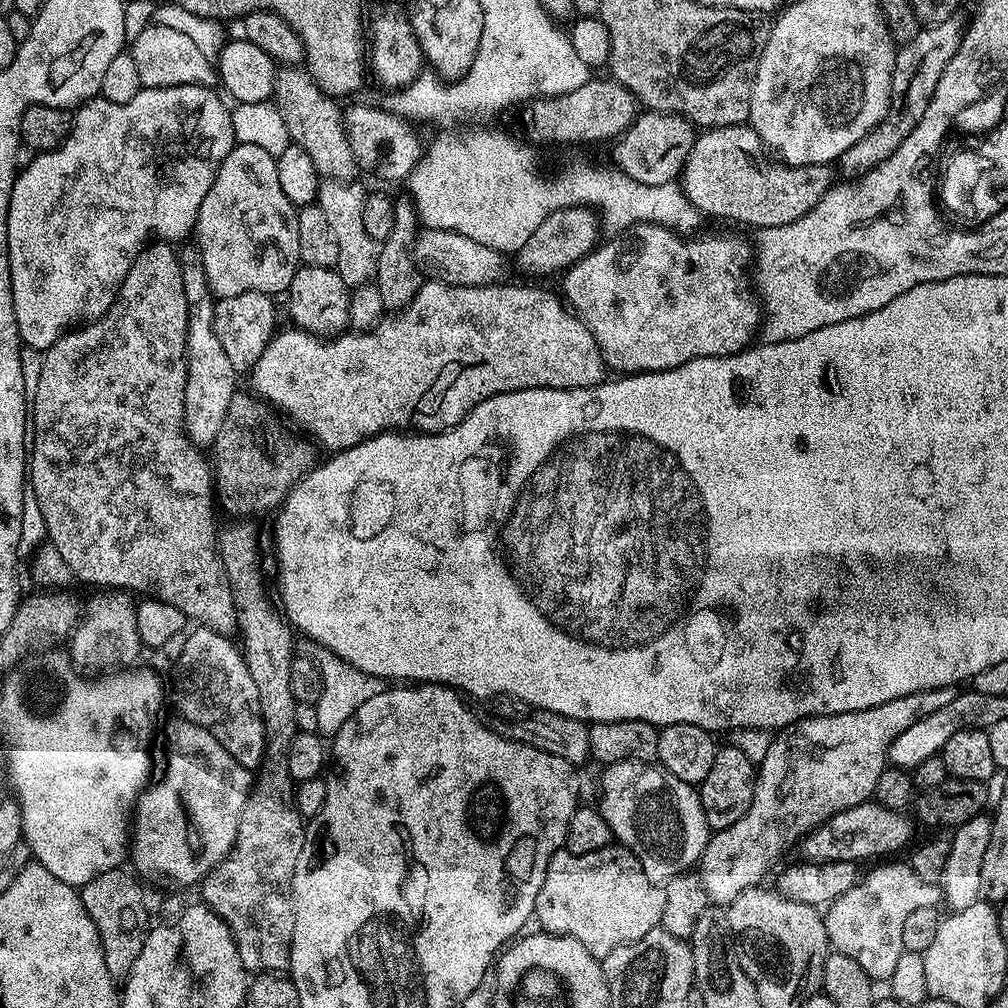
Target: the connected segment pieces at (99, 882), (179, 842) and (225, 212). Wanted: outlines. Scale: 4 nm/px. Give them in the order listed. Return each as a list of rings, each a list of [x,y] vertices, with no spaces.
[[[118,867],[98,874],[98,878],[86,882],[79,889],[82,906],[86,906],[86,914],[90,914],[98,930],[98,938],[102,942],[106,958],[106,970],[110,970],[113,978],[128,977],[138,954],[142,954],[142,946],[150,931],[148,904],[140,889],[141,881],[131,871],[124,871],[123,867]]]
[[[180,718],[177,721],[176,729],[168,736],[168,761],[164,764],[160,781],[149,783],[136,802],[134,819],[130,824],[130,864],[132,860],[131,867],[141,877],[153,876],[156,880],[173,880],[176,884],[196,886],[235,847],[236,824],[253,788],[254,776],[249,768],[234,762],[230,750],[226,750],[214,734],[202,730],[202,726],[191,724],[189,720]]]
[[[237,144],[230,154],[226,154],[210,190],[206,190],[206,198],[202,198],[194,229],[194,236],[200,239],[198,247],[213,296],[234,298],[234,294],[261,292],[275,297],[276,292],[287,293],[290,282],[294,282],[294,274],[302,267],[298,250],[297,211],[297,205],[292,204],[286,194],[282,194],[275,156],[266,154],[266,150],[258,146],[245,144]]]

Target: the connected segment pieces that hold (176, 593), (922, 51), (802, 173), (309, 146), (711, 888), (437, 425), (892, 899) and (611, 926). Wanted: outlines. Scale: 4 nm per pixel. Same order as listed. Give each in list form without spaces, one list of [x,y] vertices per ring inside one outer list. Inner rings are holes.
[[[153,242],[147,248],[142,249],[138,254],[138,258],[134,258],[134,262],[130,266],[130,270],[126,274],[122,286],[116,292],[116,300],[110,306],[107,314],[101,316],[98,320],[85,323],[75,330],[65,332],[64,336],[58,342],[54,342],[54,346],[43,349],[43,354],[42,374],[38,378],[38,394],[34,394],[34,402],[30,406],[30,459],[26,464],[26,476],[30,481],[30,487],[34,492],[34,496],[37,498],[38,510],[41,511],[46,530],[48,531],[47,543],[61,556],[62,561],[66,562],[71,575],[76,580],[80,579],[84,584],[97,584],[98,587],[104,588],[100,590],[110,590],[106,588],[130,588],[134,592],[144,592],[140,594],[151,594],[157,600],[172,604],[178,611],[184,613],[189,621],[196,620],[192,622],[195,622],[197,625],[212,628],[216,632],[225,634],[235,633],[237,631],[236,607],[234,606],[234,598],[228,585],[228,579],[224,573],[224,567],[220,561],[218,529],[216,530],[216,520],[212,517],[212,508],[214,512],[214,477],[212,475],[212,466],[209,457],[205,453],[203,456],[200,453],[199,446],[191,440],[193,437],[190,435],[185,423],[186,378],[188,377],[188,307],[186,306],[186,290],[182,290],[182,270],[180,269],[180,258],[177,249],[168,242]]]
[[[955,15],[946,22],[921,27],[918,38],[897,51],[892,71],[892,101],[888,103],[888,112],[876,131],[868,132],[861,140],[854,142],[850,150],[840,155],[838,176],[841,181],[855,182],[861,176],[870,174],[870,170],[882,166],[882,162],[886,162],[886,158],[890,158],[890,154],[894,154],[894,150],[898,150],[898,146],[910,138],[910,130],[922,122],[922,114],[926,114],[926,106],[930,106],[930,98],[934,98],[934,90],[938,90],[938,78],[942,78],[942,70],[946,70],[946,66],[950,66],[950,58],[958,54],[962,35],[960,19],[959,15]]]
[[[748,124],[709,128],[697,135],[678,183],[685,199],[697,212],[705,217],[717,216],[720,220],[749,224],[753,230],[793,224],[833,187],[834,172],[829,165],[807,164],[793,168],[783,162],[771,164],[768,159],[769,153],[760,136]]]
[[[300,66],[277,67],[272,100],[278,114],[282,114],[282,122],[286,122],[286,130],[292,143],[302,146],[302,150],[310,154],[321,178],[350,181],[357,179],[358,165],[354,150],[350,150],[350,138],[344,129],[341,105],[336,105],[339,103],[316,85],[307,70]]]
[[[951,684],[934,690],[906,694],[902,698],[893,698],[891,702],[882,702],[882,706],[874,706],[870,710],[858,710],[837,716],[811,716],[799,720],[797,724],[789,724],[786,730],[773,739],[766,758],[762,758],[757,767],[750,810],[746,810],[746,814],[729,828],[713,831],[709,835],[706,850],[698,861],[698,875],[704,883],[709,901],[716,906],[727,906],[734,902],[734,898],[738,898],[742,890],[757,887],[763,881],[760,879],[771,870],[772,863],[792,843],[793,847],[834,814],[869,803],[875,797],[879,776],[885,772],[888,751],[894,738],[898,738],[902,730],[914,726],[918,718],[934,714],[934,710],[942,710],[942,706],[954,702],[957,693],[957,685]]]
[[[428,278],[408,305],[385,315],[376,327],[369,328],[366,332],[348,330],[341,335],[325,339],[295,326],[289,327],[289,332],[277,331],[266,346],[266,350],[262,350],[262,358],[258,358],[258,362],[252,368],[250,373],[252,388],[265,405],[271,406],[277,413],[285,412],[302,431],[309,432],[322,447],[329,448],[327,450],[329,453],[335,454],[345,452],[348,448],[358,446],[364,440],[389,430],[415,430],[420,434],[445,432],[447,428],[458,426],[458,422],[462,422],[462,418],[466,418],[466,414],[470,414],[474,406],[498,394],[531,388],[595,388],[596,385],[605,383],[604,356],[600,353],[594,334],[590,334],[590,330],[582,323],[580,317],[566,310],[558,296],[556,298],[538,288],[519,288],[516,284],[508,283],[454,286],[435,278]]]
[[[884,862],[870,876],[865,875],[849,892],[842,894],[823,913],[828,931],[828,943],[835,951],[854,958],[873,982],[892,979],[898,958],[905,952],[902,946],[902,925],[914,910],[922,906],[936,906],[942,900],[939,883],[922,882],[914,874],[911,863]]]
[[[613,842],[590,854],[570,854],[567,850],[555,852],[550,858],[542,890],[538,890],[534,920],[540,923],[539,927],[543,931],[553,936],[574,938],[582,942],[590,954],[603,958],[618,950],[618,946],[638,942],[638,938],[646,938],[650,930],[660,927],[662,906],[666,906],[663,887],[646,878],[646,870],[642,870],[638,858],[629,848]]]

